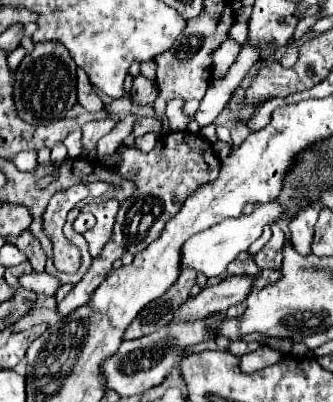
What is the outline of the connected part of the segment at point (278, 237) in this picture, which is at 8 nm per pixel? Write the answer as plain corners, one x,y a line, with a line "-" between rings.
272,224
272,238
268,240
268,244
258,254
254,254
254,260
256,260
256,264
258,264
260,270
264,270
264,268
278,270
280,268
284,240
286,240
284,232
276,224

